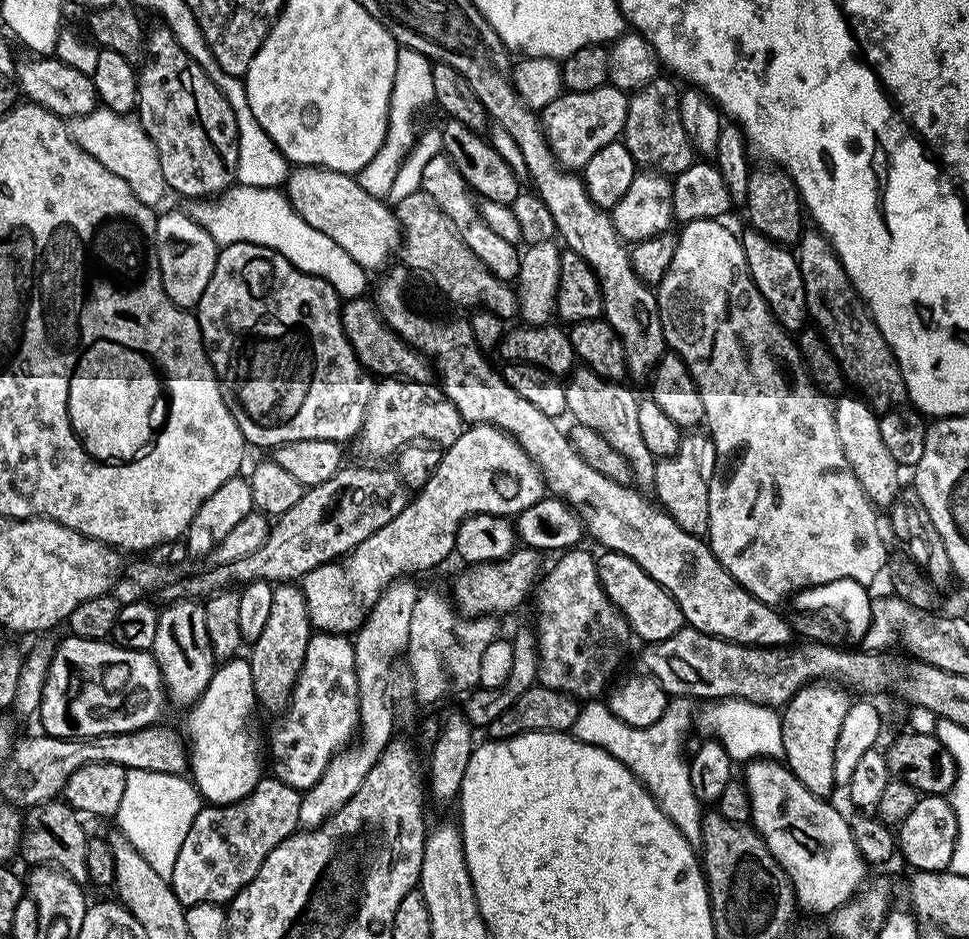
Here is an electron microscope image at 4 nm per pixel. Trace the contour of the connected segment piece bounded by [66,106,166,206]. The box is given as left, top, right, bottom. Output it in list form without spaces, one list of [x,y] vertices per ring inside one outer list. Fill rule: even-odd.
[[[98,106],[85,116],[67,117],[66,123],[70,138],[74,138],[76,145],[86,150],[86,154],[90,154],[94,162],[102,162],[102,166],[106,166],[110,174],[118,174],[118,178],[122,178],[126,186],[134,190],[142,203],[156,206],[163,198],[166,185],[162,178],[162,162],[158,162],[158,150],[154,142],[150,142],[139,119]]]

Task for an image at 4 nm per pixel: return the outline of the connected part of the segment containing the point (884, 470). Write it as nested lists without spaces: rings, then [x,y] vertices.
[[[859,394],[852,396],[841,395],[832,408],[834,418],[834,430],[838,430],[838,442],[842,446],[842,454],[846,454],[846,462],[850,470],[854,470],[854,478],[858,478],[858,486],[866,494],[866,498],[880,510],[892,507],[893,500],[900,495],[900,472],[902,465],[894,462],[890,450],[882,442],[882,430],[880,429],[880,416]]]

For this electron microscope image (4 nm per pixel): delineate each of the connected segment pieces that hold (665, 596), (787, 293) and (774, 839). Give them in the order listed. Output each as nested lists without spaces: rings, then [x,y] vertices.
[[[604,550],[596,556],[596,569],[602,582],[602,590],[626,618],[628,627],[637,637],[641,636],[644,642],[665,640],[685,627],[684,615],[678,602],[674,602],[671,594],[662,586],[658,586],[658,582],[654,582],[654,578],[650,578],[650,574],[646,574],[646,570],[638,566],[638,562],[634,562],[634,558]]]
[[[751,230],[745,232],[746,234],[740,236],[740,244],[746,254],[746,267],[750,278],[768,304],[772,317],[783,326],[784,331],[789,334],[799,333],[810,320],[799,260],[796,259],[791,247],[766,238],[766,234]]]
[[[754,759],[745,768],[748,769],[742,773],[742,779],[750,794],[751,827],[764,839],[770,854],[774,854],[774,858],[790,878],[797,905],[803,911],[805,908],[816,916],[831,917],[832,913],[837,912],[847,900],[851,900],[865,883],[866,865],[858,854],[858,846],[854,846],[848,816],[836,808],[831,808],[827,799],[806,790],[806,786],[802,786],[798,778],[794,778],[789,768],[775,759]]]

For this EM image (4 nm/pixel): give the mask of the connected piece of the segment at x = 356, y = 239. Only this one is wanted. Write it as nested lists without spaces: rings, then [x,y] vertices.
[[[293,167],[286,183],[286,199],[306,223],[322,230],[326,238],[334,238],[366,270],[383,269],[388,255],[401,247],[402,233],[395,211],[381,197],[368,194],[355,175],[329,168]]]

